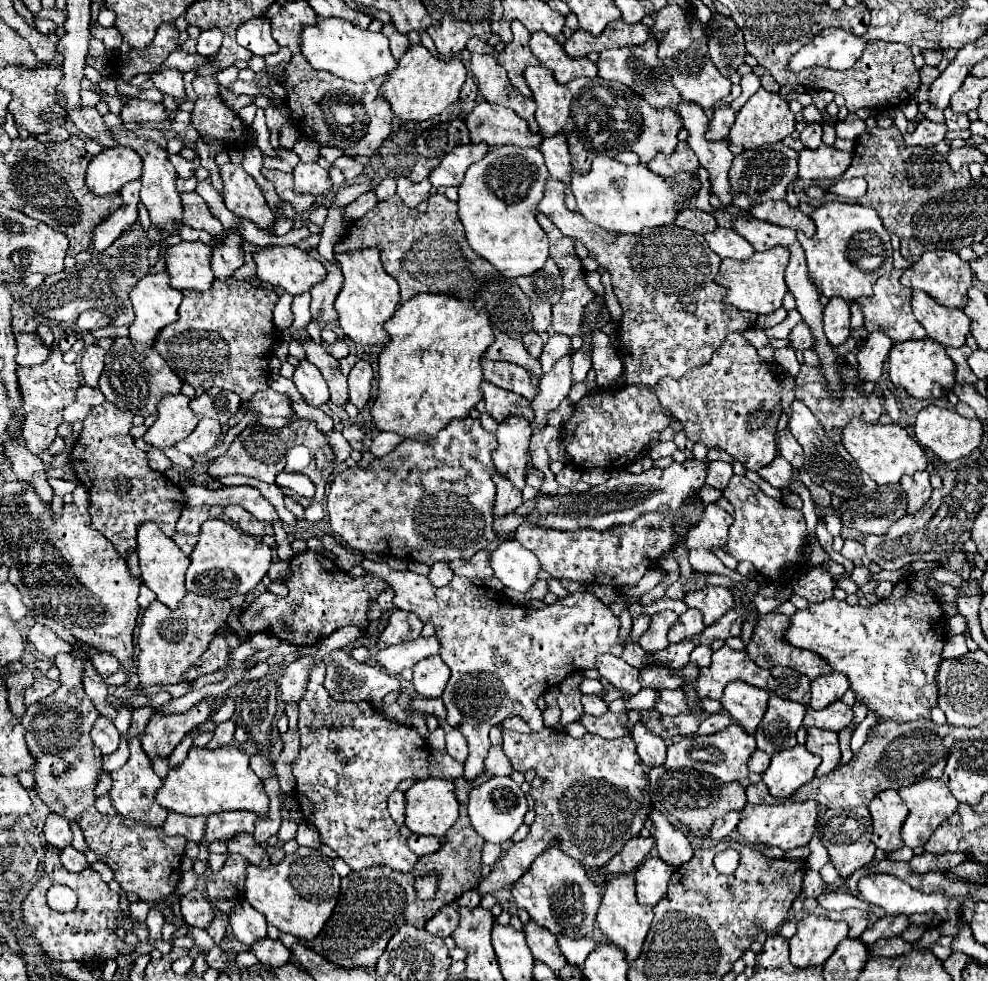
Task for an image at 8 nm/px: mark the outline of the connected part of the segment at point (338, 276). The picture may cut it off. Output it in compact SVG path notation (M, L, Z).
M311 248L309 254L313 258L317 258L327 268L325 280L321 280L319 284L315 284L315 288L311 288L311 314L313 314L313 320L317 320L321 324L335 324L337 322L337 312L333 308L333 300L335 300L337 292L341 290L341 284L343 284L341 268L337 264L325 260L317 252L317 248Z

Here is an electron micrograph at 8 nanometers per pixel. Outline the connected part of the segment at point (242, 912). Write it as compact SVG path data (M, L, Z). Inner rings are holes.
M239 900L237 906L231 910L229 924L233 928L233 936L241 940L245 946L267 936L265 916L259 914L255 908L251 908L245 900Z

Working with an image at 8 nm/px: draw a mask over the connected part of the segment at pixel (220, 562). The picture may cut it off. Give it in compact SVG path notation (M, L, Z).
M209 518L203 522L199 540L191 554L191 564L185 574L185 588L187 592L211 598L231 598L235 594L247 594L267 574L269 564L271 550L261 542L261 538L243 534L225 520Z

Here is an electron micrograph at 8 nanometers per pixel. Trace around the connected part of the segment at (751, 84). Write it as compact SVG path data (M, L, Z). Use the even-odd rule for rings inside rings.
M751 72L751 74L745 74L745 76L741 78L741 88L743 88L741 96L735 98L733 104L731 104L735 110L739 110L739 108L749 100L749 96L753 96L753 92L757 92L757 90L761 88L761 80L759 80L753 72Z

